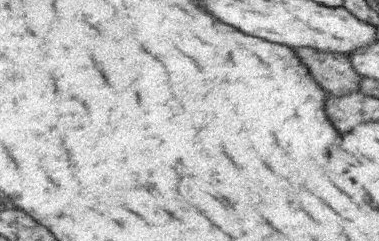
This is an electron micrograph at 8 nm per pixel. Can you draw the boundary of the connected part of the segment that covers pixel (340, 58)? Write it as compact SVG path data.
M294 47L303 63L309 67L311 74L331 95L346 95L361 89L363 75L356 71L348 54L322 53L311 47Z

